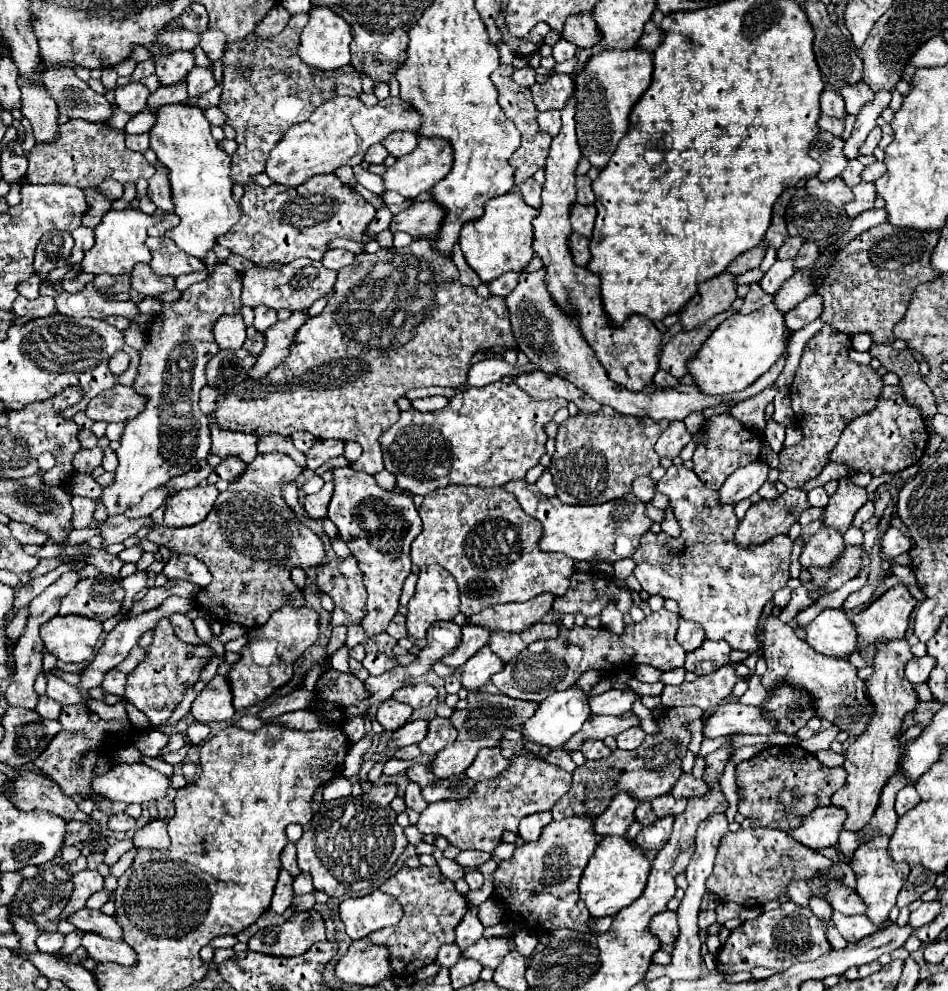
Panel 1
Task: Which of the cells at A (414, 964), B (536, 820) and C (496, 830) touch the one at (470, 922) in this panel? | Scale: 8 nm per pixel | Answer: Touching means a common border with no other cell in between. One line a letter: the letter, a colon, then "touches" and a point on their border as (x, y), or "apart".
A: touches (459, 923)
B: apart
C: apart

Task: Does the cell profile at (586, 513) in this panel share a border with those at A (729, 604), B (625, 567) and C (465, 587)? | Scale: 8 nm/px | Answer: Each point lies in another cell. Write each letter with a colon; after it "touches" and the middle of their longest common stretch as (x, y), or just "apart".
A: touches (638, 543)
B: touches (622, 558)
C: touches (539, 522)

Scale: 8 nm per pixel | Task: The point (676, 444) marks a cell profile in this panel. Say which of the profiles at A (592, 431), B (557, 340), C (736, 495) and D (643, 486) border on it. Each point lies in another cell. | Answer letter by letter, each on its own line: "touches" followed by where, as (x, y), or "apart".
A: touches (657, 440)
B: touches (676, 420)
C: apart
D: apart

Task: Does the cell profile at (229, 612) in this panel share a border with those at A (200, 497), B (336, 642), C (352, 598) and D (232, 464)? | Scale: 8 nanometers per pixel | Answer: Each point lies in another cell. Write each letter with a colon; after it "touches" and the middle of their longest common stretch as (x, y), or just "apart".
A: touches (196, 522)
B: apart
C: touches (320, 564)
D: touches (239, 475)

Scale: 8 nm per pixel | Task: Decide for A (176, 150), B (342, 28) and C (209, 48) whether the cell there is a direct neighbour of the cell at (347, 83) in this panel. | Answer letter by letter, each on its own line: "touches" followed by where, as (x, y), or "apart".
A: touches (230, 170)
B: touches (307, 62)
C: touches (224, 50)

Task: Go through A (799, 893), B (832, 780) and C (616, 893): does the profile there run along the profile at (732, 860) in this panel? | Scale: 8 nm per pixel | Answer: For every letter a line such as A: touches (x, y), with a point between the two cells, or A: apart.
A: touches (791, 881)
B: touches (771, 828)
C: apart

